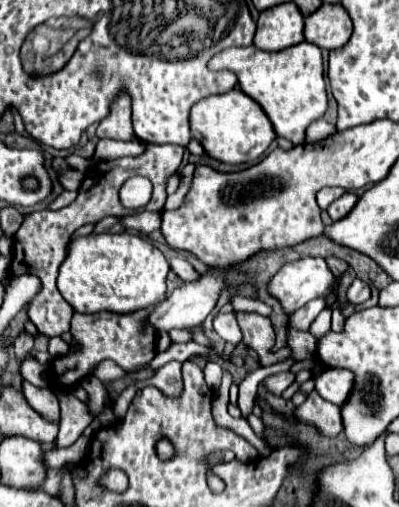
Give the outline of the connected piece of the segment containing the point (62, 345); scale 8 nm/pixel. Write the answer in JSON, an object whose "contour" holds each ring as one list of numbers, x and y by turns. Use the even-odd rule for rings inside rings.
{"contour":[[54,337,54,339,48,339,48,353,52,357,58,357,58,355,64,355,68,349,68,343,62,341,60,337]]}

